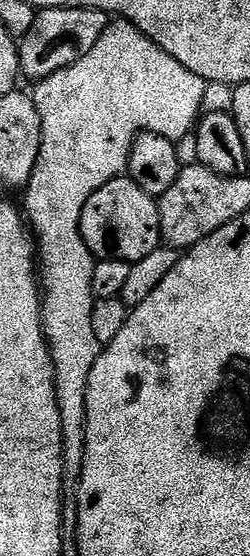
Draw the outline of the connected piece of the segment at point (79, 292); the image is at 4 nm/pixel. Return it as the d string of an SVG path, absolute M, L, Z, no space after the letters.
M123 20L117 21L117 23L117 26L116 23L109 24L104 29L102 36L98 36L98 44L94 44L94 48L90 48L90 52L86 52L86 56L82 56L82 60L70 64L70 68L62 68L62 72L54 72L54 76L44 78L41 82L35 83L34 97L36 99L36 107L38 108L38 116L42 120L42 140L40 141L40 151L38 152L38 164L34 164L34 172L30 176L26 187L28 195L25 196L24 202L22 201L22 210L30 223L30 229L34 235L38 251L38 266L42 271L44 335L48 338L48 351L52 353L52 364L56 368L56 398L60 401L60 415L64 425L64 489L72 496L76 495L80 490L80 477L82 476L82 464L84 463L86 384L90 376L90 368L94 368L94 364L98 360L102 349L98 336L94 336L94 316L92 315L94 304L96 303L96 298L92 294L92 285L94 284L94 268L96 267L97 259L90 252L90 248L84 242L84 237L80 231L82 208L86 208L86 200L90 200L90 196L94 196L94 192L98 192L98 188L102 188L102 184L110 184L110 180L121 177L127 171L132 145L140 133L157 134L173 140L179 140L191 135L203 111L206 85L203 78L194 76L194 72L182 68L182 64L178 64L178 60L174 60L174 56L170 56L165 50L158 48L158 44L154 44L154 40L147 38L139 28L131 26L131 24Z

